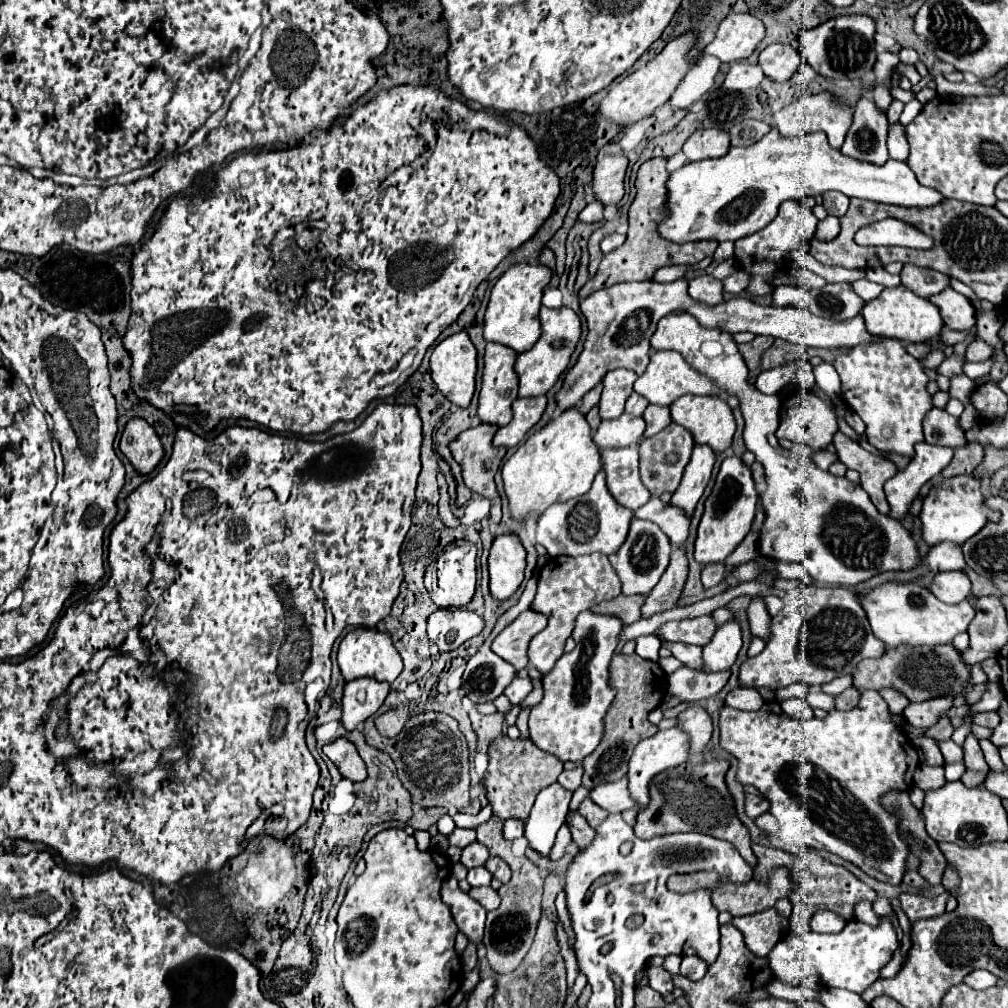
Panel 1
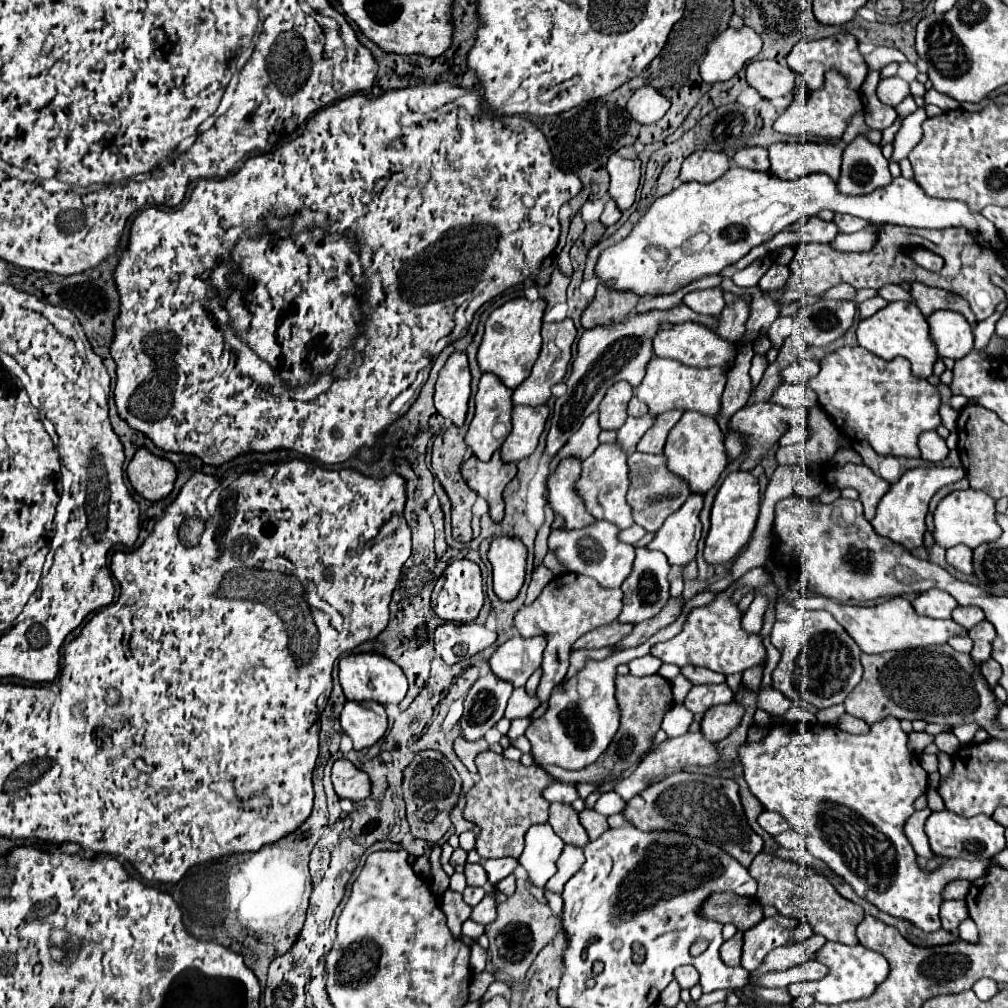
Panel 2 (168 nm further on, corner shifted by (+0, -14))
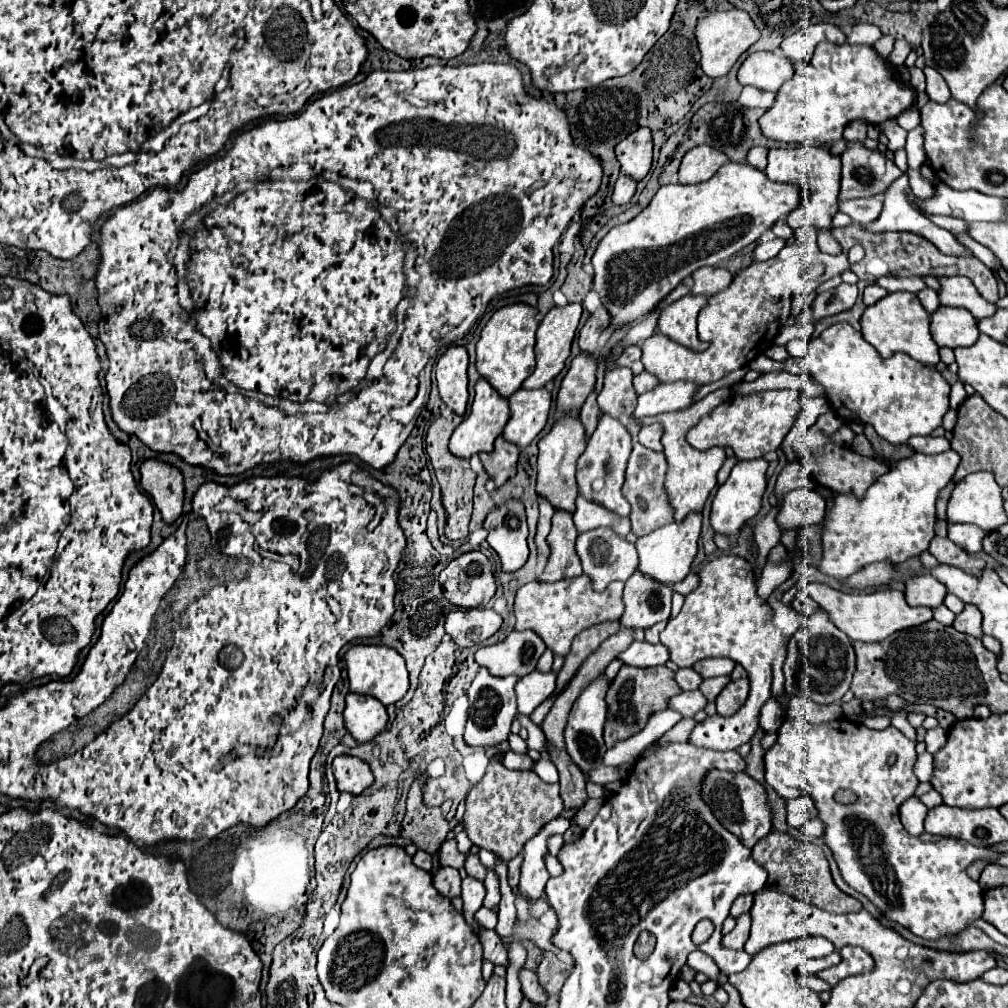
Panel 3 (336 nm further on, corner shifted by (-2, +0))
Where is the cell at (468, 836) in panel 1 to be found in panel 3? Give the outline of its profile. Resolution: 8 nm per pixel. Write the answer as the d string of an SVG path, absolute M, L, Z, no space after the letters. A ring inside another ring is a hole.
M446 840L442 846L440 846L440 864L442 866L452 866L452 868L462 868L464 866L464 854L458 852L456 848L456 840Z

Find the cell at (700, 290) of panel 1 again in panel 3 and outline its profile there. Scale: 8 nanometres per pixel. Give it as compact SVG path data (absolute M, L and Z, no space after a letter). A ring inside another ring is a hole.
M714 266L714 268L698 268L692 274L692 280L694 280L694 284L692 284L690 292L710 298L716 292L722 292L724 288L730 286L732 274L726 268L718 268L718 266Z

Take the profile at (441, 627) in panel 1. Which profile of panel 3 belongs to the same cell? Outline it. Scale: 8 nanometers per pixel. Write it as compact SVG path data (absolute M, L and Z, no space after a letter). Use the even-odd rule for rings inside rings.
M492 608L454 610L446 616L446 634L460 646L476 646L490 638L502 626L502 618Z

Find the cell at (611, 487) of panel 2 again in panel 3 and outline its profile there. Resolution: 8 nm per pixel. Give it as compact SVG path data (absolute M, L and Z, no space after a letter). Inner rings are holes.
M604 414L602 420L598 422L596 432L588 440L586 450L578 458L578 468L576 468L578 492L586 500L602 504L604 508L616 512L618 516L628 516L630 514L630 504L622 496L620 488L624 484L624 470L626 470L626 462L628 462L630 452L632 452L632 440L630 440L630 434L624 428L624 424L620 420L610 418L610 416Z

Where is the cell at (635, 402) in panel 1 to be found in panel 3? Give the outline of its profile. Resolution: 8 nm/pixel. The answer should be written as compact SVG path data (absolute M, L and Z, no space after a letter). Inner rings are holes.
M642 372L642 374L634 376L634 390L636 390L636 394L648 392L648 390L652 390L656 384L658 384L658 380L656 380L652 374L648 374L648 372Z

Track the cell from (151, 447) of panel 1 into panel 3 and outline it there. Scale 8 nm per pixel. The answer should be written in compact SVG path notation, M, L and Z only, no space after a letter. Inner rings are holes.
M148 458L140 466L140 476L140 486L152 496L156 508L162 512L164 522L172 524L182 514L182 472L176 466L162 462L160 458Z

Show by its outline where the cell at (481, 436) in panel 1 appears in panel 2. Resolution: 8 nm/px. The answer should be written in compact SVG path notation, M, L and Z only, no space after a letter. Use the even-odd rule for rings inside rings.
M496 452L488 462L480 462L478 458L468 458L462 464L462 476L486 502L490 504L492 520L500 520L504 516L504 500L502 492L506 484L516 476L516 464L504 462Z

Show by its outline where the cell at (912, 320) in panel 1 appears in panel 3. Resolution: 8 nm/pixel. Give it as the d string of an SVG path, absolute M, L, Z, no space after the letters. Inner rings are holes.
M892 292L888 296L884 296L882 300L878 300L876 304L868 306L860 318L860 324L862 324L864 338L884 358L890 358L894 352L904 352L922 364L936 366L940 362L940 356L938 356L938 344L932 340L932 334L928 328L930 326L928 318L930 318L930 314L924 310L924 306L920 304L916 294Z

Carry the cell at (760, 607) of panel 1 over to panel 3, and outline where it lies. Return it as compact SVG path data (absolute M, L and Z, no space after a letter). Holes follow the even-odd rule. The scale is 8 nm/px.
M748 678L730 682L716 698L716 712L720 716L734 716L742 708L742 704L746 704L748 692L750 692Z

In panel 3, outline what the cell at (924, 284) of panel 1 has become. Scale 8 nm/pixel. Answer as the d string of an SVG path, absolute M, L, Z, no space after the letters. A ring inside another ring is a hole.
M950 276L950 278L938 278L940 290L938 298L944 306L960 306L972 312L976 320L982 320L986 316L992 316L996 312L996 304L986 302L976 286L966 276Z

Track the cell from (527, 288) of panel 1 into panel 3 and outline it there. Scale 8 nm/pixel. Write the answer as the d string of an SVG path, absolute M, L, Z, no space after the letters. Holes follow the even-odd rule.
M524 302L508 304L496 310L492 318L486 322L486 326L482 328L480 340L476 344L476 368L480 376L488 378L490 384L504 398L514 394L534 370L534 342L536 342L536 328L538 328L536 314L538 310L530 304Z

